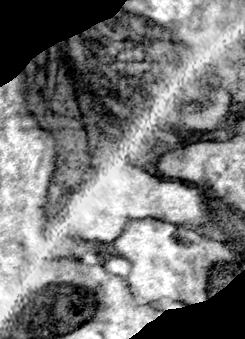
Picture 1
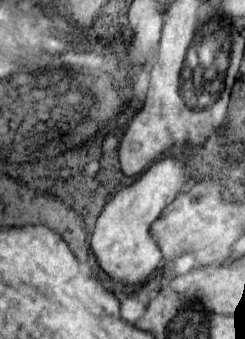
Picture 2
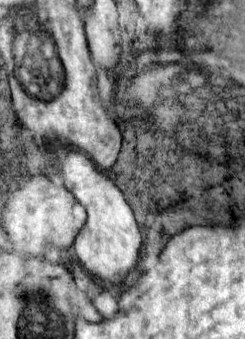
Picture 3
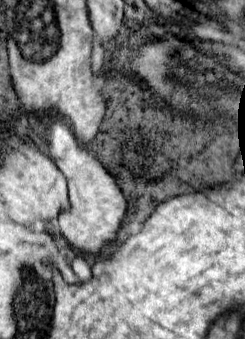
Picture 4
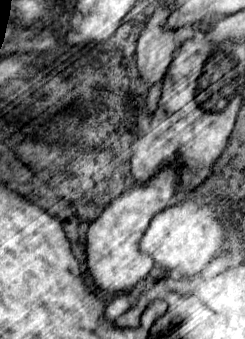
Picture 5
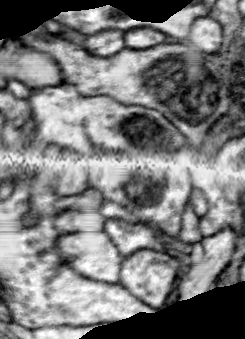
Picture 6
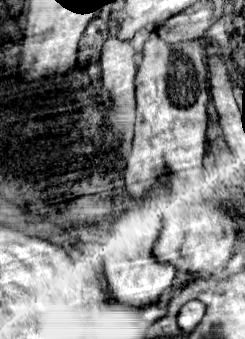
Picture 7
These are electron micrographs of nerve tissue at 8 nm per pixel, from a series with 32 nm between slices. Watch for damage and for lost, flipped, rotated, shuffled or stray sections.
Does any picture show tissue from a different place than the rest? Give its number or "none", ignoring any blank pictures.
6

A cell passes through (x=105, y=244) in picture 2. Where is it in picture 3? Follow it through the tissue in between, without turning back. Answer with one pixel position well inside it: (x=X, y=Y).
(x=111, y=230)

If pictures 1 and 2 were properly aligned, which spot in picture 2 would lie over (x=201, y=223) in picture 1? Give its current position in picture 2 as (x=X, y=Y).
(x=198, y=169)

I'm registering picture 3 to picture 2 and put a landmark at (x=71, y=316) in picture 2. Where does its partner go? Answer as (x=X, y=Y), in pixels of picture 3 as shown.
(x=165, y=311)

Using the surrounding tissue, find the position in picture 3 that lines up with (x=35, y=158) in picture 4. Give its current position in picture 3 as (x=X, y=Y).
(x=49, y=193)

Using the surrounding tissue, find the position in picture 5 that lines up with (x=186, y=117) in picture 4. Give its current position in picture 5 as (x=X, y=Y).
(x=45, y=131)

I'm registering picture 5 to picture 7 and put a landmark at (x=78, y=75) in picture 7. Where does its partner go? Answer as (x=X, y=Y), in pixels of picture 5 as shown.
(x=112, y=50)

